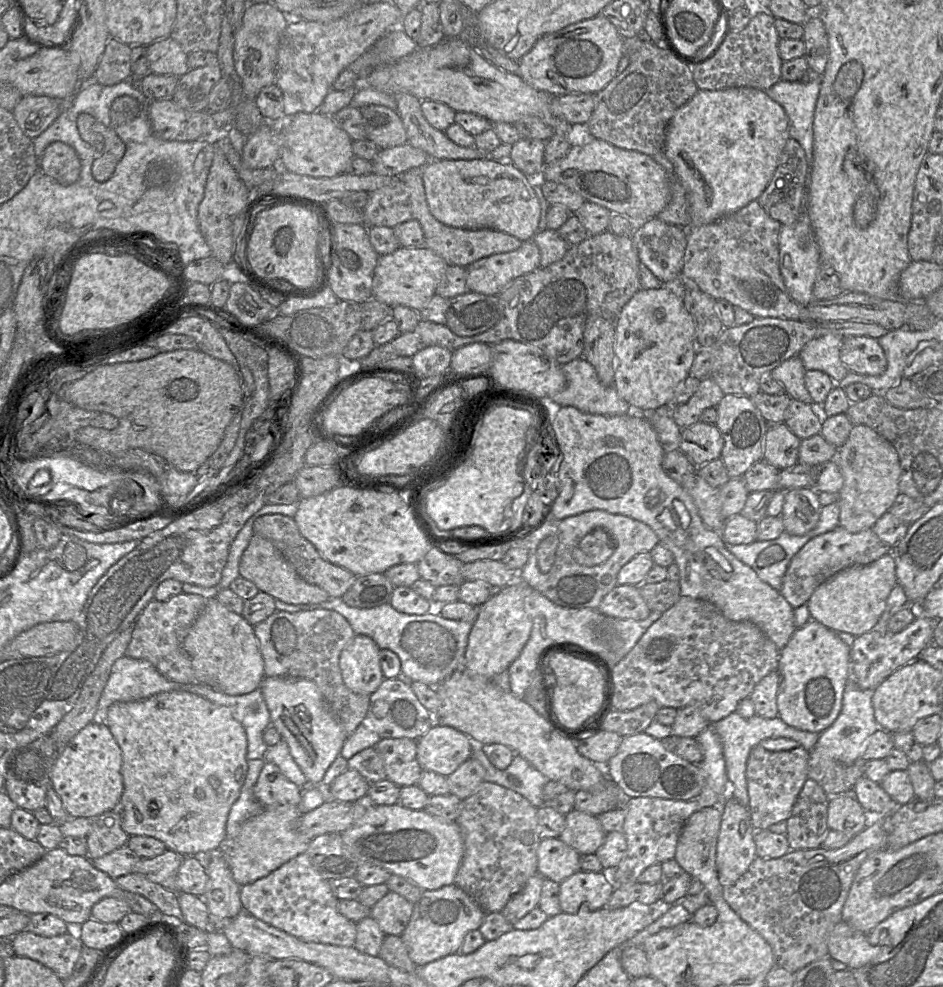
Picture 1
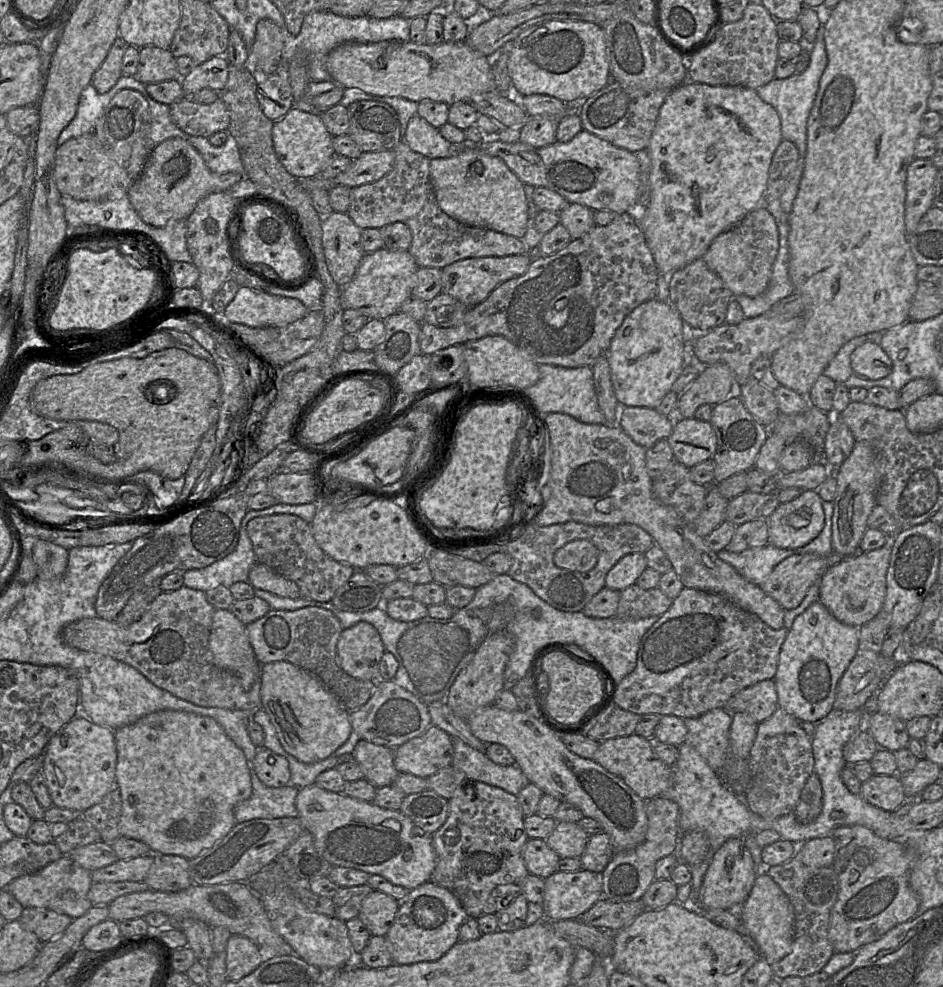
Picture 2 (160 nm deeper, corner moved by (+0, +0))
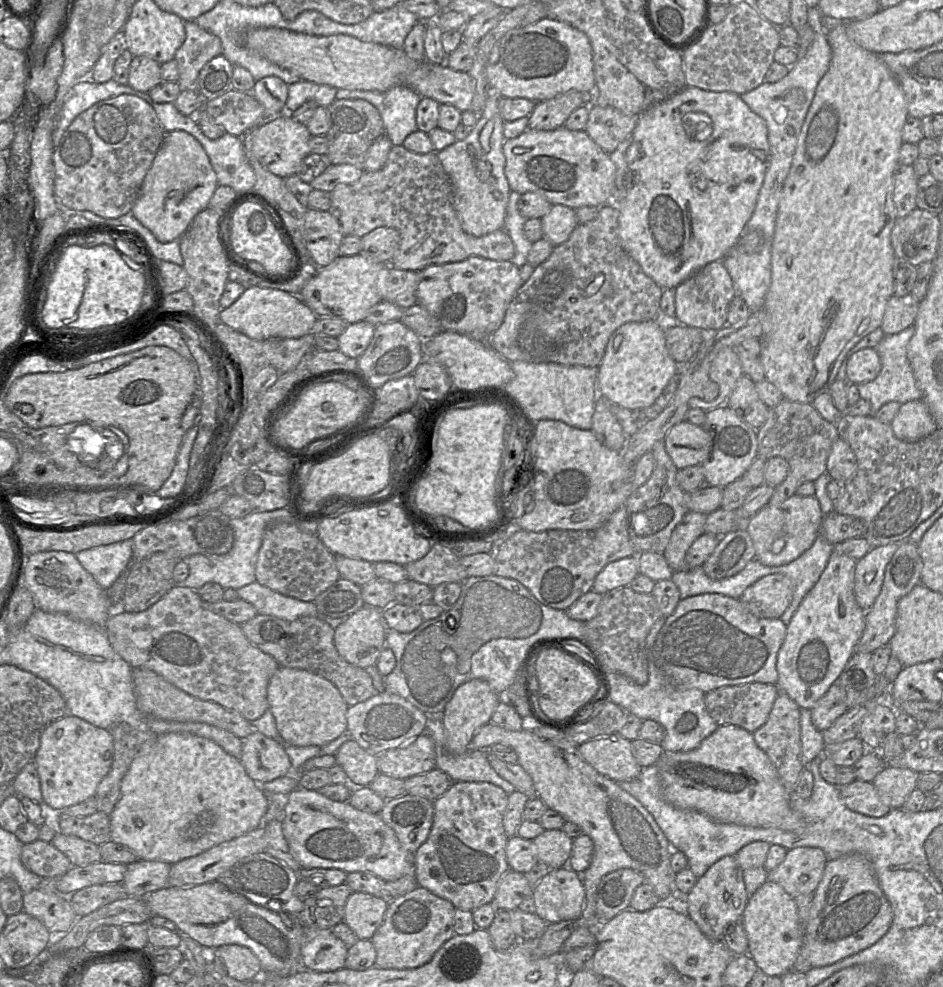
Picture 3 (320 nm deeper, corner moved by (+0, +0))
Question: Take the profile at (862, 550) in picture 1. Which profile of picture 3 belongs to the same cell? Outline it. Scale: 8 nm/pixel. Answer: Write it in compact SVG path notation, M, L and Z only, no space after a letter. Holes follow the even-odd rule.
M771 574L750 585L739 600L756 617L778 619L789 606L792 596L791 580L783 574Z

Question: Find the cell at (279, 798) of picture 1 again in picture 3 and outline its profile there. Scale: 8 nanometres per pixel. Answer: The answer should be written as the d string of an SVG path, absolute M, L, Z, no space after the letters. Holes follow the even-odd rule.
M256 729L242 739L239 760L249 777L257 783L269 782L291 773L290 758L283 747Z

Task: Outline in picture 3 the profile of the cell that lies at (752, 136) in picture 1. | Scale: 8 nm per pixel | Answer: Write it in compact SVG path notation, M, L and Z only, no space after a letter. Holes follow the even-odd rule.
M686 86L668 99L656 103L643 111L631 135L632 142L626 151L628 171L623 179L623 195L615 204L619 210L618 234L625 251L640 265L644 273L661 288L676 288L708 263L722 260L736 245L745 231L757 202L757 197L768 168L770 147L766 122L754 113L733 92L707 91L695 86Z

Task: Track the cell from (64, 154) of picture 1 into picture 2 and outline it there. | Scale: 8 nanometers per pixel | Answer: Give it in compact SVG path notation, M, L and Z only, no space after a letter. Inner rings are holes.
M122 89L114 95L89 132L57 147L53 170L57 189L61 195L76 200L111 201L128 196L130 186L141 175L156 146L151 140L151 116L146 99L136 90Z

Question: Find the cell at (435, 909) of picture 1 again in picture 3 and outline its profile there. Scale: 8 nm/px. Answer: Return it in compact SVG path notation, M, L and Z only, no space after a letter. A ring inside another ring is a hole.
M421 886L390 900L382 924L370 939L376 950L374 967L411 969L428 963L436 951L455 934L455 910L450 901Z

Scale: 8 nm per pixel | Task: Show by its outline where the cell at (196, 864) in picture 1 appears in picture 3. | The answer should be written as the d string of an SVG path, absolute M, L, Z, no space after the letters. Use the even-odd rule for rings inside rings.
M141 859L127 865L122 882L127 896L143 898L167 887L170 868L165 862Z

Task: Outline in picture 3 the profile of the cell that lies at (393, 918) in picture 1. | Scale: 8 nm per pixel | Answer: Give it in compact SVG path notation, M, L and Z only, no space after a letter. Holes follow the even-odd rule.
M352 892L346 901L342 922L350 927L359 940L370 940L384 920L389 901L368 893Z

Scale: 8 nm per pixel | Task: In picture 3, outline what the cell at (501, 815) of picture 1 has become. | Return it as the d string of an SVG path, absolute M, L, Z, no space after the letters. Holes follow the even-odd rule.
M457 781L435 799L429 836L414 853L418 886L466 911L492 903L499 879L510 869L506 856L509 838L503 826L508 796L489 782Z

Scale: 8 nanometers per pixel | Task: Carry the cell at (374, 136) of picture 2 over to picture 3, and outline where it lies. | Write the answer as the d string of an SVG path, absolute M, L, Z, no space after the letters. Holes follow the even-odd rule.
M335 99L328 106L330 128L326 133L328 158L332 165L351 164L363 167L368 149L384 134L384 125L379 111L363 99Z

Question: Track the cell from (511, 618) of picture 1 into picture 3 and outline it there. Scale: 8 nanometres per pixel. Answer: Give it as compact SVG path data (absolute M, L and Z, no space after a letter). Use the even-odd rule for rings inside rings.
M473 679L460 685L443 710L442 723L445 728L447 750L454 755L465 753L476 731L490 722L498 704L498 694L486 681Z

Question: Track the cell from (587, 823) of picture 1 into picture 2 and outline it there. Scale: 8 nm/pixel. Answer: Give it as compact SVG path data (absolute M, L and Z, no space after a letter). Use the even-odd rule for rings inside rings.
M557 822L553 832L546 839L548 846L560 858L579 858L590 835L578 826L576 822Z

